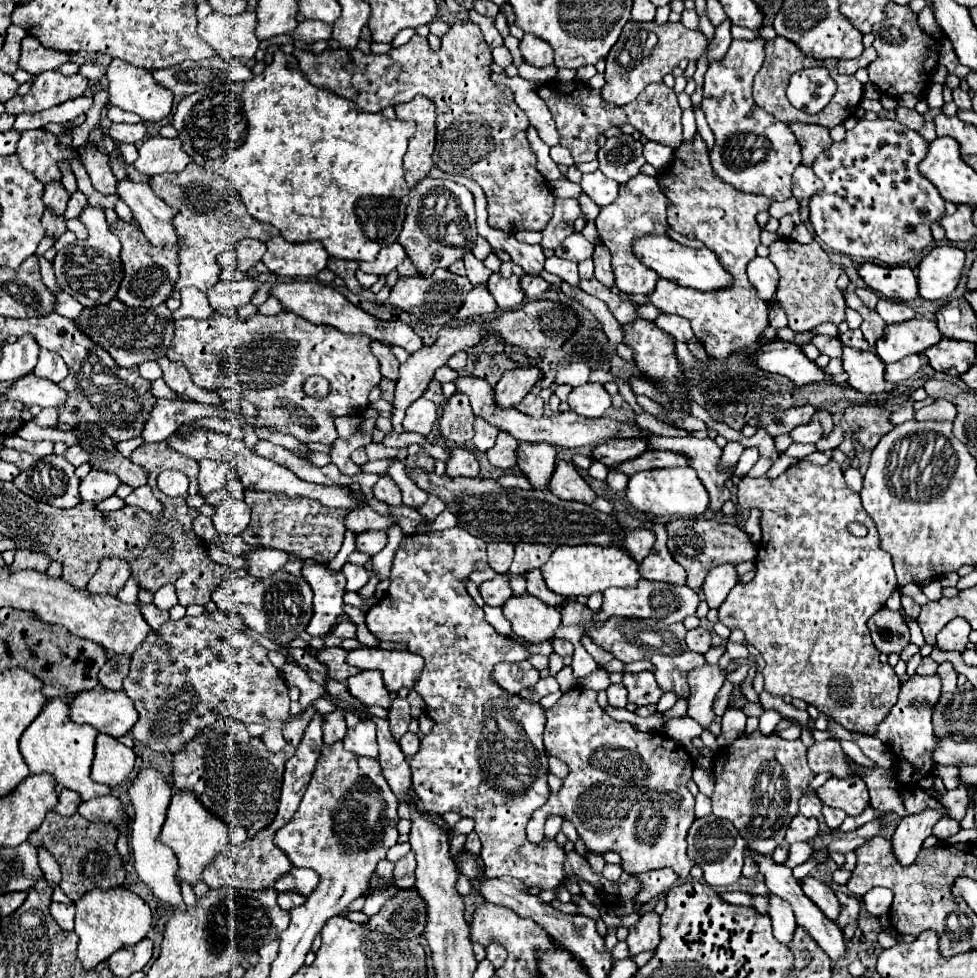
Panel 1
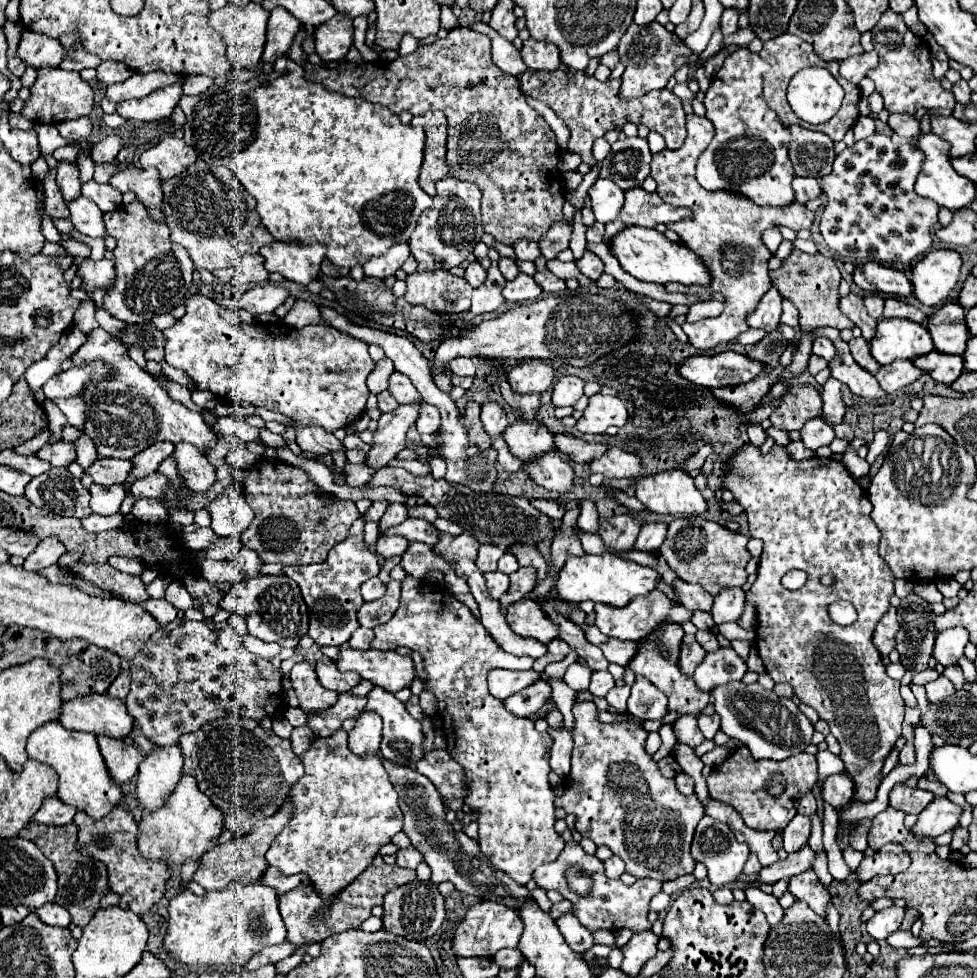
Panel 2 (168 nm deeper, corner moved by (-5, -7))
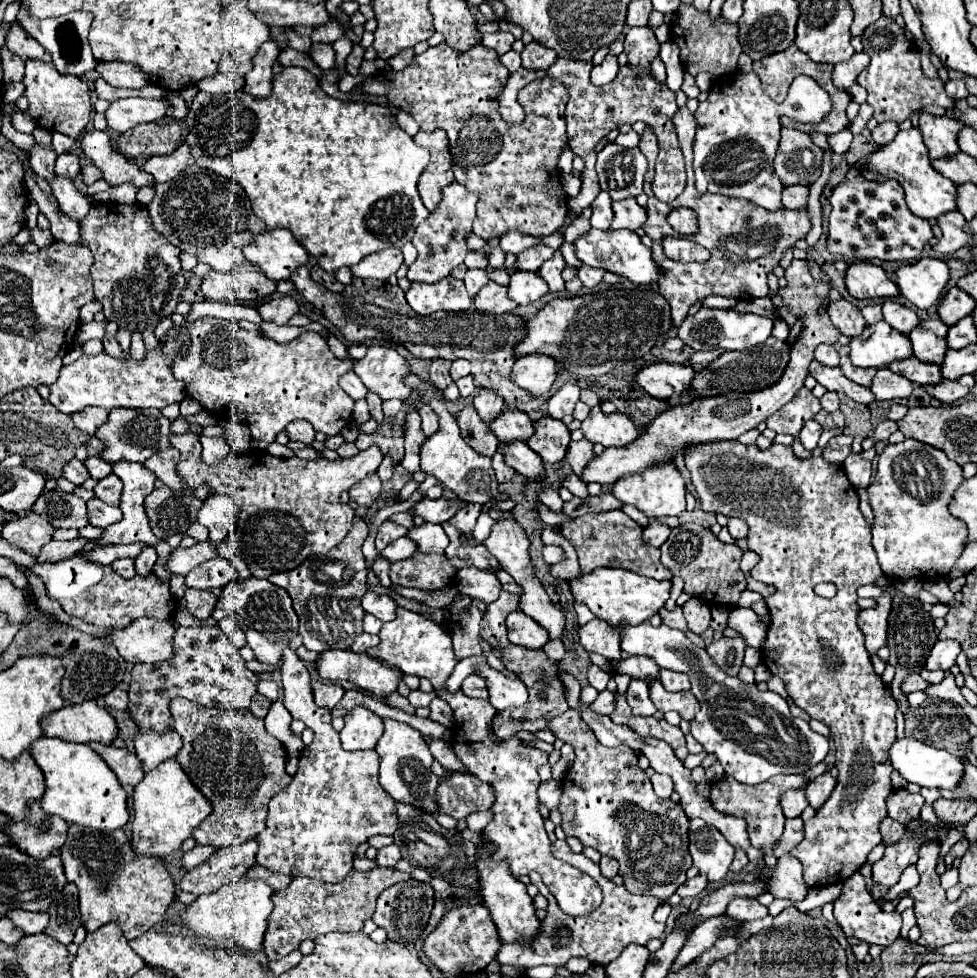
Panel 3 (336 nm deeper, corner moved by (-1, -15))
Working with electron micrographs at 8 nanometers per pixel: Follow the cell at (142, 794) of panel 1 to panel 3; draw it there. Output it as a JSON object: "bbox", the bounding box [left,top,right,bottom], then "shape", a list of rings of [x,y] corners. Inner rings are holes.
{"bbox":[135,730,181,772],"shape":[[[141,730],[135,738],[135,754],[141,760],[143,772],[151,772],[161,762],[175,758],[181,750],[181,738],[175,730],[159,736],[149,730]]]}

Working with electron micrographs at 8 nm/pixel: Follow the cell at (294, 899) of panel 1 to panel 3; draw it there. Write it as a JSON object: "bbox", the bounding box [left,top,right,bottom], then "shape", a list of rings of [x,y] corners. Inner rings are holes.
{"bbox":[263,868,409,960],"shape":[[[373,868],[369,872],[351,870],[345,882],[341,884],[325,884],[313,878],[293,878],[291,886],[273,894],[273,912],[269,916],[269,928],[265,932],[263,952],[269,960],[281,960],[299,948],[303,940],[315,940],[321,934],[329,932],[361,932],[365,920],[369,920],[375,912],[377,896],[397,884],[409,880],[409,874],[393,870],[393,868]]]}

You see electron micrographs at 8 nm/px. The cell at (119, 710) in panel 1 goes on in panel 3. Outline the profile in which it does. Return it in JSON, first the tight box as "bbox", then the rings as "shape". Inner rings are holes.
{"bbox":[41,702,117,744],"shape":[[[97,702],[67,704],[61,710],[45,716],[41,722],[45,736],[57,736],[69,742],[101,742],[113,744],[117,738],[115,718]]]}

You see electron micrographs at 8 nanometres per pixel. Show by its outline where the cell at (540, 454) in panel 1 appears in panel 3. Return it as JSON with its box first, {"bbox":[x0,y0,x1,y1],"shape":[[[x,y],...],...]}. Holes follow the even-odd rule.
{"bbox":[489,408,533,444],"shape":[[[505,408],[503,414],[489,424],[489,428],[493,428],[495,436],[503,444],[509,444],[511,440],[527,442],[529,436],[533,436],[533,420],[521,410]]]}

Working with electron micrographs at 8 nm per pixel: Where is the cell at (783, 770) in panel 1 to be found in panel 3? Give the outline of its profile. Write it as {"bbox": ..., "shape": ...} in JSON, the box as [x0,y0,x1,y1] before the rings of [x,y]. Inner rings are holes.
{"bbox":[709,774,809,848],"shape":[[[789,774],[789,776],[773,776],[761,784],[749,786],[749,784],[737,784],[737,780],[729,780],[729,776],[721,778],[719,782],[711,784],[709,800],[715,806],[715,810],[733,814],[737,818],[743,818],[747,822],[749,840],[755,848],[773,848],[773,844],[783,834],[785,814],[781,812],[781,796],[789,790],[803,790],[809,778],[805,774]]]}

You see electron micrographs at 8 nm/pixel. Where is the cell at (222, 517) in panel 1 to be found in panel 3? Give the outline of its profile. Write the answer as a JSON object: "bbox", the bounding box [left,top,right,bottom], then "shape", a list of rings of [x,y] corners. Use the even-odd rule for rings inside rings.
{"bbox":[197,494,239,542],"shape":[[[211,494],[203,502],[203,508],[197,512],[197,522],[209,528],[209,540],[213,542],[221,542],[235,530],[238,517],[239,507],[223,494]]]}

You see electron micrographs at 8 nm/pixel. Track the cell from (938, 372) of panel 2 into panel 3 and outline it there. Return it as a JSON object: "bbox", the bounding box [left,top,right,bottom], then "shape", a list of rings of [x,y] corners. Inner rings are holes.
{"bbox":[889,358,943,386],"shape":[[[907,358],[901,362],[893,362],[889,364],[889,368],[901,376],[905,376],[907,380],[921,384],[921,386],[933,386],[939,384],[943,380],[941,376],[941,368],[937,364],[925,364],[917,358]]]}

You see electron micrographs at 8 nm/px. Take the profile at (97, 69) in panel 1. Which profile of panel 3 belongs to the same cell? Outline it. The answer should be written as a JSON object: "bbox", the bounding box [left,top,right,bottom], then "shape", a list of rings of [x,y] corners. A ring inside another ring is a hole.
{"bbox":[95,62,147,88],"shape":[[[99,62],[95,70],[113,88],[143,88],[147,84],[141,68],[129,62]]]}

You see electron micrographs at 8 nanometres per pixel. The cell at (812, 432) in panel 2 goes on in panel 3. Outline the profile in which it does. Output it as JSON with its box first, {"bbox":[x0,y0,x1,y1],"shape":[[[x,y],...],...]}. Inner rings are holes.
{"bbox":[799,420,823,450],"shape":[[[809,420],[809,422],[803,426],[803,430],[801,430],[801,434],[799,434],[799,440],[801,440],[801,444],[803,444],[807,450],[813,450],[813,448],[817,448],[817,442],[819,442],[821,432],[823,432],[823,428],[821,428],[815,420]]]}

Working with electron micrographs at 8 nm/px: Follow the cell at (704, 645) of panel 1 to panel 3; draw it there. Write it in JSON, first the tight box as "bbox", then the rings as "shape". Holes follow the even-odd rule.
{"bbox":[659,668,691,692],"shape":[[[659,668],[659,676],[661,676],[661,684],[669,690],[669,692],[683,692],[691,688],[689,676],[681,674],[681,672],[669,672],[667,668]]]}

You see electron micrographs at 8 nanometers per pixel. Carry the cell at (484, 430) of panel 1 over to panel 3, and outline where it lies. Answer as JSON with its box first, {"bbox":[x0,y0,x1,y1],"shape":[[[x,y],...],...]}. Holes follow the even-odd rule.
{"bbox":[473,388,503,424],"shape":[[[485,388],[475,396],[473,406],[477,408],[477,412],[485,420],[485,424],[493,422],[503,412],[501,396],[497,396],[493,390],[485,390]]]}

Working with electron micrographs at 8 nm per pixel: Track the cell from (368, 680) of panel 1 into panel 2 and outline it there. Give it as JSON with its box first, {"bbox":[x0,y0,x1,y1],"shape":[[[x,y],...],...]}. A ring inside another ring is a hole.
{"bbox":[367,686,425,768],"shape":[[[377,686],[367,696],[367,708],[375,710],[383,718],[383,738],[381,738],[381,748],[379,748],[379,754],[383,760],[389,760],[389,762],[399,764],[399,766],[413,768],[415,762],[425,758],[425,748],[423,748],[425,736],[421,732],[421,724],[405,710],[403,702],[399,702],[393,694],[389,694]]]}

